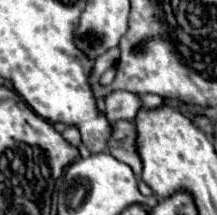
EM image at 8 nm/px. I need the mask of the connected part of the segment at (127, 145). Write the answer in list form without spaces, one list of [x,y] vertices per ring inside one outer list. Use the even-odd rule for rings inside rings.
[[[118,120],[112,124],[112,140],[110,140],[110,154],[120,162],[126,162],[138,180],[142,180],[142,162],[136,148],[136,124],[130,120]]]

